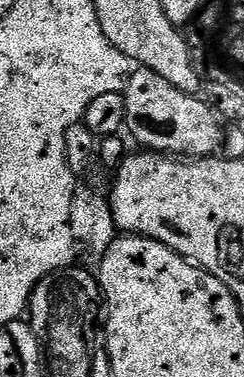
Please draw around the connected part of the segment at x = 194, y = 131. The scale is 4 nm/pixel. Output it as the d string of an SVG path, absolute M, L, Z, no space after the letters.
M135 69L126 81L126 125L125 129L139 142L139 147L150 152L161 152L167 156L181 156L186 160L208 158L217 155L224 146L224 126L214 109L201 97L180 92L172 88L164 76L156 76L151 70Z

